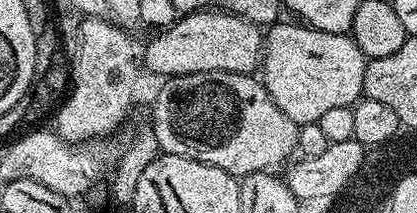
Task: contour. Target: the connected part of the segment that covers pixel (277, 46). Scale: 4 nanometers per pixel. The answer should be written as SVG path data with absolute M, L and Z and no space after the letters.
M278 22L268 29L263 36L263 55L259 61L259 79L265 85L267 94L298 126L315 124L327 110L335 110L339 106L350 107L362 99L363 74L367 57L359 50L352 35L340 32L331 34L318 28L311 28L301 22L284 24Z

